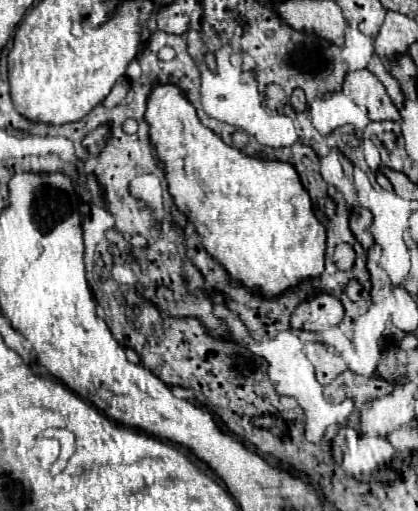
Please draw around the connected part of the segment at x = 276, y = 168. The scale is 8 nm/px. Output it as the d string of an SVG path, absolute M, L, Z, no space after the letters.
M155 84L151 88L151 94L147 98L147 112L145 112L145 122L149 124L149 138L151 138L151 144L153 144L153 150L155 150L155 158L163 164L163 170L165 170L165 180L167 180L167 188L169 188L169 194L173 196L179 212L183 212L187 216L187 220L195 226L197 234L201 236L201 244L203 248L207 250L207 254L211 258L215 258L215 262L219 262L219 266L227 268L229 276L239 280L247 290L251 290L253 294L259 294L263 298L277 298L281 296L283 292L287 292L289 288L301 284L303 280L307 278L317 278L323 270L325 270L325 248L327 248L327 228L325 224L317 218L315 214L315 208L313 208L313 202L311 202L311 196L309 192L305 190L297 170L293 168L293 164L289 162L281 162L281 160L261 160L261 158L253 158L253 156L247 156L243 154L239 148L233 148L229 144L225 144L213 130L209 130L207 126L203 126L197 118L197 112L193 108L193 104L183 96L183 92L175 86L175 84Z

